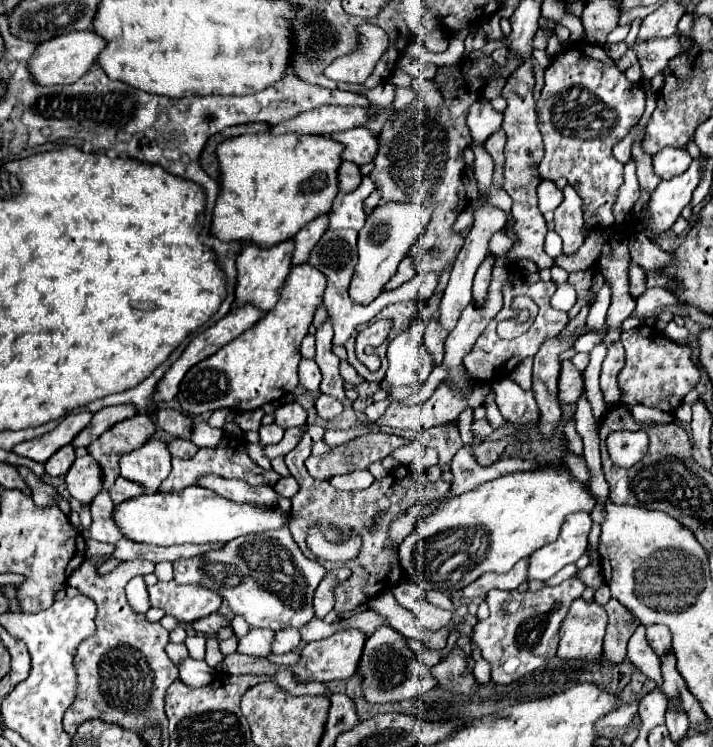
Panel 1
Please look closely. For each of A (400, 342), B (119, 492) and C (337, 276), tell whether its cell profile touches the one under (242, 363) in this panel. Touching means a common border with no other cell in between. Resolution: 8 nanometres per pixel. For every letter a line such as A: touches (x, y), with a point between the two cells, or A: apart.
A: apart
B: apart
C: touches (324, 274)

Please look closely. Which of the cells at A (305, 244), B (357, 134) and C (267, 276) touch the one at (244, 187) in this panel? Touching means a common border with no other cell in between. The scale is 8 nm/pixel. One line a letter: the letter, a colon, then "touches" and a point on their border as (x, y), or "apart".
A: touches (310, 221)
B: touches (339, 143)
C: touches (270, 245)

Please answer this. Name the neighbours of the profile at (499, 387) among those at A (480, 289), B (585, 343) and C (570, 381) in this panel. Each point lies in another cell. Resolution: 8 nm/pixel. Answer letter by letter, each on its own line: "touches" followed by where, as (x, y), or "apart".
A: apart
B: apart
C: apart

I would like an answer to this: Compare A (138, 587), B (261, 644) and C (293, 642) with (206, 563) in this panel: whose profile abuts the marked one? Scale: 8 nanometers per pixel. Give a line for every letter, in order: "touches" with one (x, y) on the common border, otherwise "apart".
A: apart
B: touches (263, 628)
C: touches (288, 627)

